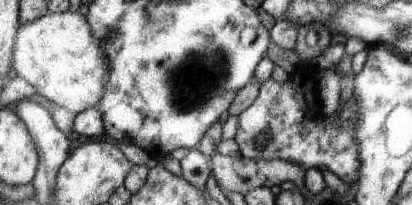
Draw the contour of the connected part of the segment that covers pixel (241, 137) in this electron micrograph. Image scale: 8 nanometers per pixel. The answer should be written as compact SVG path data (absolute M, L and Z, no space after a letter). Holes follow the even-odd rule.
M268 78L260 87L258 98L238 115L238 128L235 141L242 157L256 160L290 160L302 168L321 169L326 166L345 183L354 185L358 180L358 144L354 140L354 124L358 119L358 100L348 98L332 116L320 120L318 116L318 98L310 94L306 100L304 94L298 94L292 80L284 84ZM266 134L266 142L258 142L258 136Z

